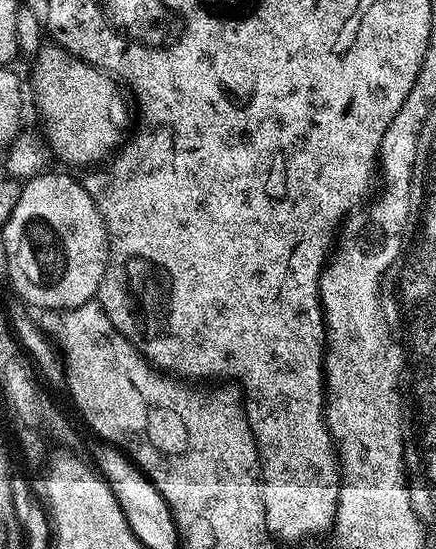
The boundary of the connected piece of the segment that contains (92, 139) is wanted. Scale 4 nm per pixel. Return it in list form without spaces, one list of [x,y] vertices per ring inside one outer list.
[[[57,44],[40,46],[33,61],[35,72],[31,76],[31,84],[35,88],[35,100],[39,104],[39,110],[47,117],[47,126],[51,129],[50,145],[54,155],[56,152],[61,161],[72,162],[75,166],[83,166],[86,162],[99,162],[107,153],[110,155],[119,142],[119,133],[127,126],[127,102],[123,99],[124,91],[117,85],[116,79],[102,70],[96,70],[88,62],[72,57]]]

